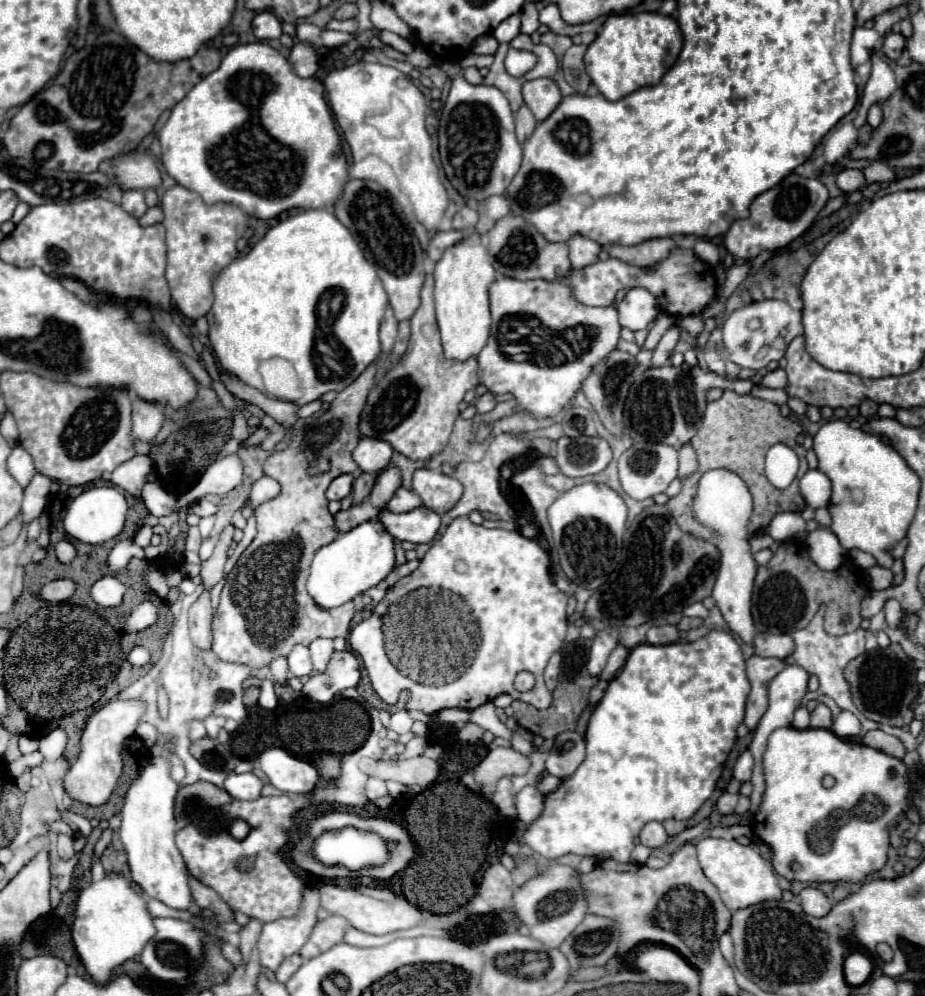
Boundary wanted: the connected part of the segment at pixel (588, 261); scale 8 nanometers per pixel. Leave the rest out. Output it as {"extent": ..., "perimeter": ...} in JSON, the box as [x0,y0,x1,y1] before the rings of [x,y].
{"extent":[568,237,602,271],"perimeter":[[[572,237],[568,241],[568,247],[570,247],[570,263],[574,271],[596,263],[598,253],[602,251],[602,247],[596,241],[590,241],[586,237]]]}

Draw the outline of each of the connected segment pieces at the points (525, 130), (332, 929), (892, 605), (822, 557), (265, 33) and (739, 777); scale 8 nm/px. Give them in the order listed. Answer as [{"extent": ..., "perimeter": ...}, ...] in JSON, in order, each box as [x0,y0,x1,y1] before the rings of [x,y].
[{"extent":[514,105,536,143],"perimeter":[[[522,105],[522,107],[516,111],[514,117],[516,117],[516,137],[518,137],[518,141],[522,143],[522,141],[526,141],[526,137],[534,131],[536,119],[534,119],[532,111],[530,111],[526,105]]]},{"extent":[300,915,348,959],"perimeter":[[[330,915],[326,919],[318,921],[310,939],[308,939],[308,943],[302,947],[300,955],[310,959],[310,957],[316,957],[318,953],[330,949],[332,945],[340,943],[344,933],[346,933],[346,927],[348,927],[348,921],[340,915]]]},{"extent":[884,599,902,627],"perimeter":[[[888,599],[884,603],[884,613],[886,613],[886,623],[890,627],[900,627],[900,623],[902,623],[902,609],[900,609],[896,599]]]},{"extent":[806,527,846,571],"perimeter":[[[826,527],[810,531],[806,537],[806,547],[808,547],[810,559],[820,569],[826,569],[826,571],[838,569],[842,565],[842,561],[846,559],[846,551],[838,543],[836,535]]]},{"extent":[252,11,282,39],"perimeter":[[[262,11],[254,17],[252,21],[254,27],[254,35],[258,39],[278,39],[282,35],[282,27],[276,15],[272,15],[270,11]]]},{"extent":[732,751,754,783],"perimeter":[[[744,751],[744,753],[738,757],[736,765],[734,765],[734,773],[732,773],[732,775],[734,775],[734,779],[736,779],[736,781],[740,781],[740,783],[750,781],[752,765],[754,765],[754,759],[752,759],[750,751]]]}]

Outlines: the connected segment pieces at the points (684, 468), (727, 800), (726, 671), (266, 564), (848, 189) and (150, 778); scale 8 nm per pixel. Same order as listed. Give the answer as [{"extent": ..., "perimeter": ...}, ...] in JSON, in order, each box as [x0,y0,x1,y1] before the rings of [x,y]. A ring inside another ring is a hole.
[{"extent":[678,443,698,477],"perimeter":[[[686,443],[680,449],[680,469],[678,469],[678,475],[686,477],[686,475],[694,473],[696,469],[698,469],[698,461],[694,457],[694,449],[692,449],[690,443]]]},{"extent":[716,793,738,815],"perimeter":[[[722,793],[720,799],[716,801],[716,809],[720,815],[728,815],[728,813],[734,813],[734,807],[738,803],[738,795],[732,795],[732,793]]]},{"extent":[522,631,750,863],"perimeter":[[[710,631],[694,643],[670,643],[670,645],[646,645],[646,643],[642,643],[642,645],[634,647],[628,655],[626,665],[610,681],[602,701],[596,705],[596,709],[588,721],[586,759],[576,769],[574,775],[562,779],[558,789],[544,797],[544,809],[542,809],[540,817],[526,827],[526,831],[522,835],[522,843],[526,843],[530,849],[534,849],[536,853],[540,853],[546,859],[558,859],[566,853],[574,853],[574,855],[590,855],[590,857],[610,855],[612,859],[622,861],[622,863],[630,861],[632,843],[638,837],[642,825],[650,823],[650,821],[664,821],[664,819],[690,819],[700,809],[700,805],[712,795],[716,781],[722,773],[722,765],[724,765],[724,761],[726,761],[726,757],[736,741],[736,729],[742,723],[748,693],[750,693],[750,683],[746,679],[744,657],[742,657],[740,645],[726,631]]]},{"extent":[212,365,376,667],"perimeter":[[[370,365],[354,383],[350,383],[342,393],[336,395],[336,399],[330,403],[330,409],[320,415],[318,419],[310,421],[302,429],[296,429],[290,437],[290,443],[284,451],[274,451],[266,463],[264,463],[264,475],[276,479],[282,487],[280,495],[276,495],[270,501],[264,501],[256,507],[254,515],[258,521],[258,535],[250,543],[250,547],[242,553],[238,559],[234,571],[228,575],[226,585],[222,589],[218,613],[214,615],[214,645],[212,651],[228,663],[242,663],[250,667],[266,667],[270,661],[278,655],[290,653],[290,649],[298,643],[310,645],[318,637],[346,637],[350,629],[350,621],[354,617],[354,603],[348,601],[340,607],[334,609],[322,609],[314,603],[314,599],[306,591],[306,579],[310,571],[310,563],[316,555],[316,551],[328,543],[332,543],[338,535],[338,529],[334,525],[334,517],[328,511],[328,499],[326,499],[326,489],[330,481],[338,475],[350,473],[350,475],[360,475],[358,465],[352,461],[352,451],[356,443],[360,441],[358,437],[358,417],[362,411],[362,405],[366,403],[366,393],[374,385],[374,375],[376,367]],[[312,457],[326,457],[330,461],[330,469],[320,475],[310,475],[308,467],[312,463]]]},{"extent":[836,169,866,193],"perimeter":[[[844,169],[838,173],[838,179],[836,179],[836,185],[844,191],[844,193],[852,193],[852,191],[858,191],[866,185],[866,177],[860,169]]]},{"extent":[118,735,194,909],"perimeter":[[[160,735],[158,745],[166,755],[152,757],[142,767],[138,779],[128,787],[124,807],[120,811],[122,823],[118,827],[118,837],[126,851],[132,879],[144,889],[144,893],[168,907],[190,909],[194,905],[194,897],[188,887],[186,863],[182,861],[182,855],[178,853],[178,847],[174,843],[174,797],[178,791],[178,783],[170,777],[170,753],[174,753],[172,735]]]}]

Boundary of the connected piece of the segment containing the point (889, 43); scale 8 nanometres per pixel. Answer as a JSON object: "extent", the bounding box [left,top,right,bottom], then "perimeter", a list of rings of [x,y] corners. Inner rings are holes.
{"extent":[884,31,906,61],"perimeter":[[[888,31],[888,33],[884,35],[884,55],[886,55],[888,59],[896,61],[896,59],[902,55],[904,47],[906,47],[906,39],[904,39],[900,33]]]}

